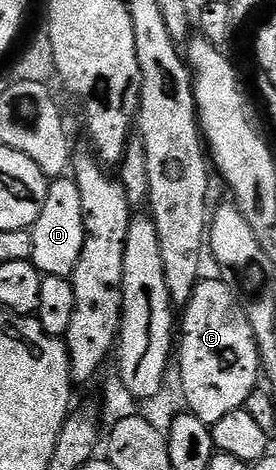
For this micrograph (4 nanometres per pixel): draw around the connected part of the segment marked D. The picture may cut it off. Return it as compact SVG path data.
M73 177L55 178L47 185L46 199L40 208L40 216L30 230L32 248L29 260L43 276L69 278L74 273L74 266L80 260L84 248L84 220L80 208L80 188Z

